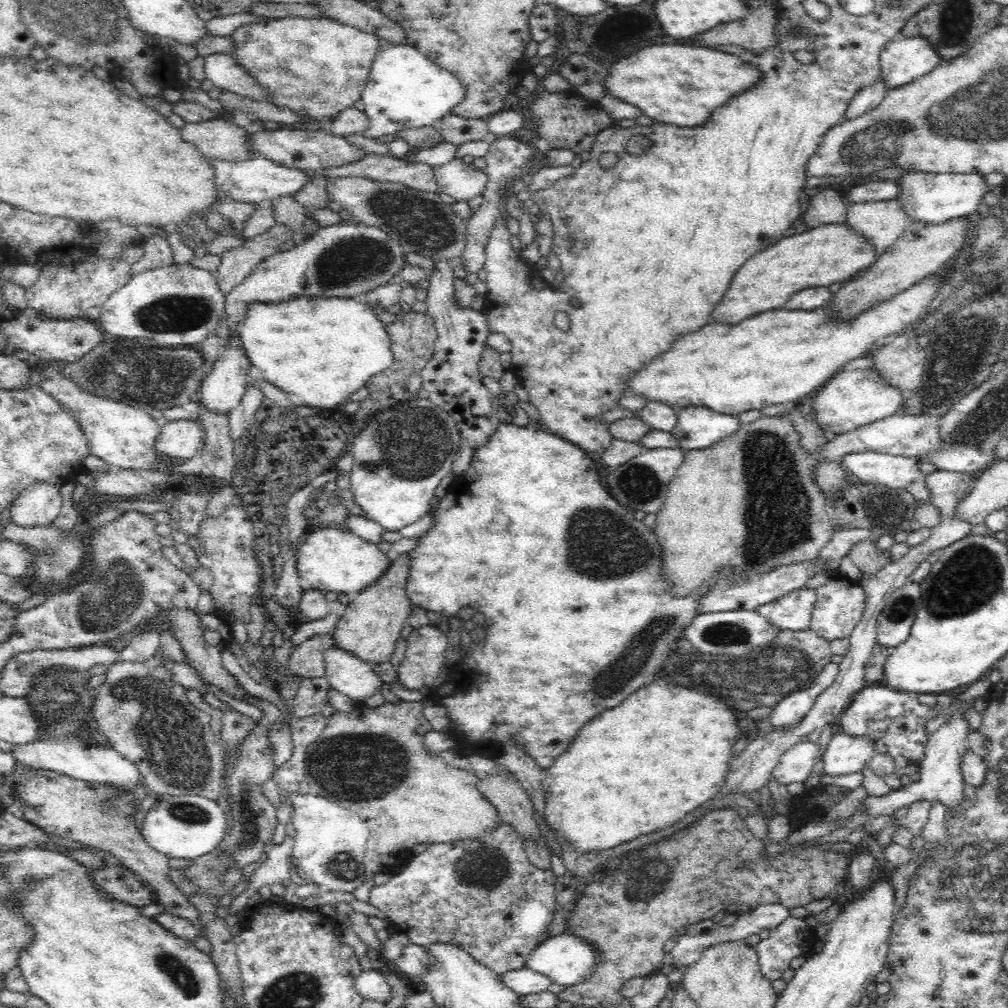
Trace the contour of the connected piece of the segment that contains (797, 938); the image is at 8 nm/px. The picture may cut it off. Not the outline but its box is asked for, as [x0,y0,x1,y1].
[754,916,816,982]

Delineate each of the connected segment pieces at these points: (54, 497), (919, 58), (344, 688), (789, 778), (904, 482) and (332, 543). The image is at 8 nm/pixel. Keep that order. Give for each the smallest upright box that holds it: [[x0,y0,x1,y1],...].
[[10,480,62,525],[879,38,939,92],[322,644,384,703],[770,739,818,786],[841,451,925,488],[296,523,391,592]]

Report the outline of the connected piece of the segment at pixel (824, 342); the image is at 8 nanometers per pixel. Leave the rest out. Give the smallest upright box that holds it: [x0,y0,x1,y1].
[622,274,944,416]

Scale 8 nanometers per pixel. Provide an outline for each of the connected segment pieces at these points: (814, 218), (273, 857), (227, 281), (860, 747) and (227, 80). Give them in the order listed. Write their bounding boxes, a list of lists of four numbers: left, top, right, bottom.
[[799,188,847,228],[227,834,293,916],[212,225,302,296],[823,730,875,778],[202,53,267,102]]

